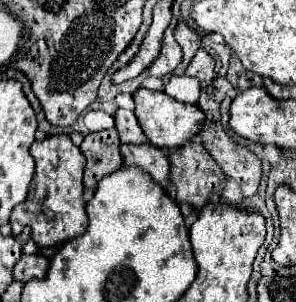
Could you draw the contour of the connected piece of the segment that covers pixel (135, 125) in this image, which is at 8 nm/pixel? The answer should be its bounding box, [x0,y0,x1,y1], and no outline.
[115,108,147,144]

